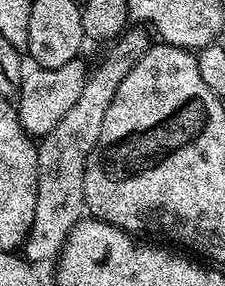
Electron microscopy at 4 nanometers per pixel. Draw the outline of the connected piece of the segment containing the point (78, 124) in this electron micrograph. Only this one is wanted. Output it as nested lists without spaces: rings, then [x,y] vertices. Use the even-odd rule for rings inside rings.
[[[125,29],[119,39],[111,44],[112,56],[102,60],[97,67],[91,68],[78,101],[74,101],[74,106],[68,110],[66,117],[62,117],[62,121],[58,121],[58,125],[54,125],[54,129],[50,129],[50,133],[39,140],[36,148],[38,173],[36,174],[34,225],[22,248],[23,258],[33,265],[41,265],[40,263],[46,262],[47,259],[53,260],[63,247],[66,236],[85,214],[86,157],[90,157],[98,141],[98,133],[102,133],[102,117],[106,117],[106,109],[110,109],[110,101],[114,101],[114,93],[118,93],[118,85],[122,85],[122,77],[126,77],[126,73],[134,69],[134,65],[154,43],[154,39],[151,39],[146,32],[132,30]]]

